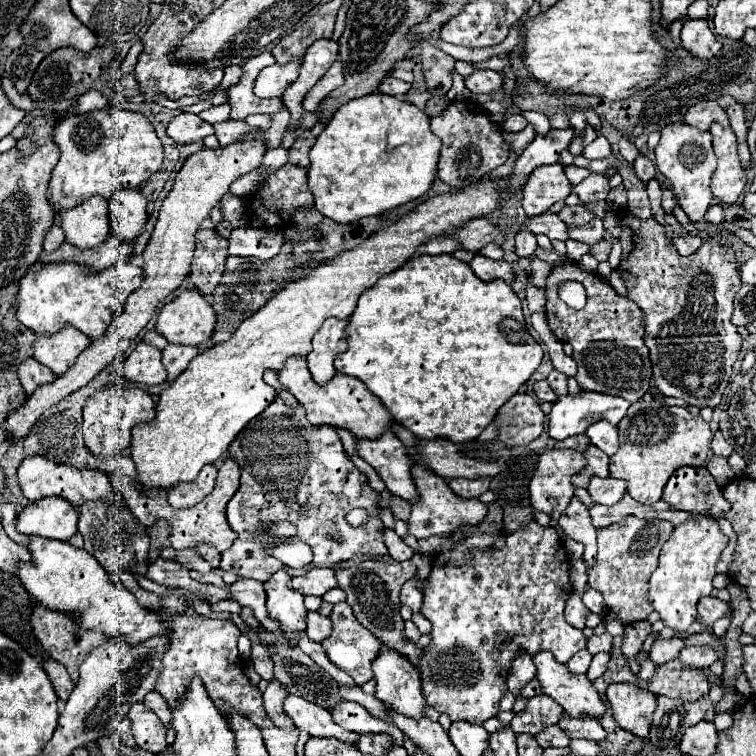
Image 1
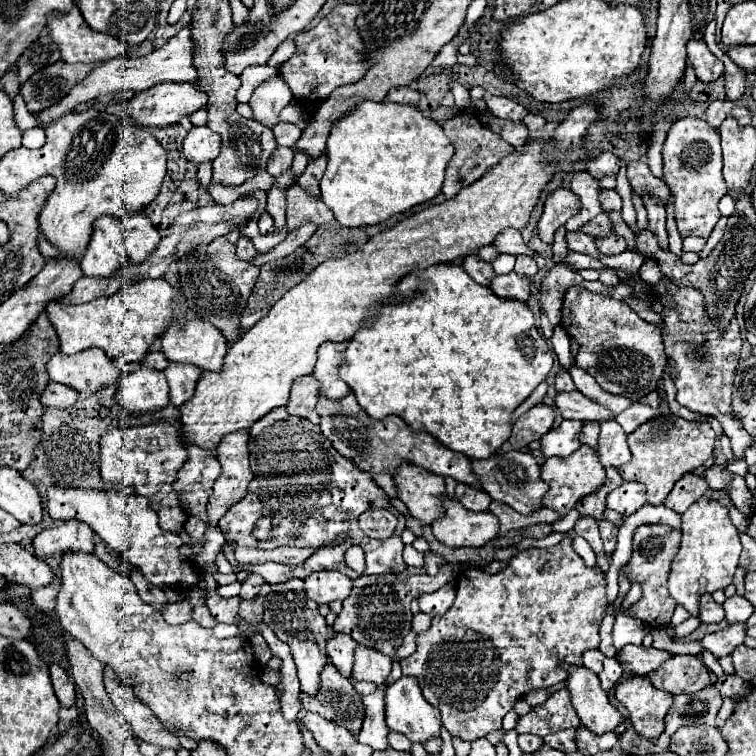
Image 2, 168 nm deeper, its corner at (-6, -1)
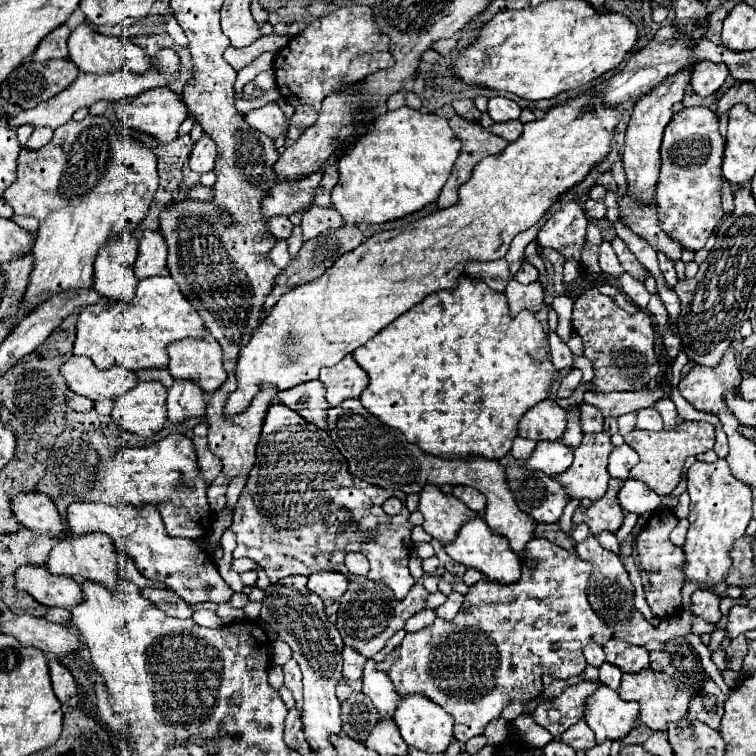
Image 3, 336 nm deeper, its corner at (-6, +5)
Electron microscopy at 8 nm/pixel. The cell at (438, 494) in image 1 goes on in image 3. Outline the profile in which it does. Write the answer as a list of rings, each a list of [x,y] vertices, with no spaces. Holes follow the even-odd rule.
[[[476,517],[472,521],[468,521],[466,525],[462,525],[456,541],[446,545],[444,549],[456,563],[462,563],[470,569],[480,571],[484,581],[496,581],[502,585],[510,585],[510,583],[516,583],[522,575],[522,563],[516,557],[516,553],[508,547],[508,541],[504,541],[504,537],[492,533],[482,517]]]

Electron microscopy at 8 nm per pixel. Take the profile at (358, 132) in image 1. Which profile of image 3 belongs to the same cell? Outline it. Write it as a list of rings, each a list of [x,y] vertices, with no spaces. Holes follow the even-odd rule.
[[[402,107],[396,111],[388,111],[380,115],[368,133],[352,145],[352,149],[338,159],[340,181],[332,191],[332,205],[344,217],[346,223],[388,223],[394,219],[402,219],[420,211],[422,207],[434,203],[454,167],[454,161],[460,155],[460,139],[448,125],[448,119],[438,117],[434,113],[420,113],[410,107]]]

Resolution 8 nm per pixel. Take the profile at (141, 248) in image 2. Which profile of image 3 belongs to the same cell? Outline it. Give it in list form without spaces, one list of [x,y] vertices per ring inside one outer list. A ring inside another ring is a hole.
[[[144,231],[144,237],[138,245],[138,259],[134,265],[136,277],[154,277],[160,275],[160,271],[166,267],[166,241],[160,231]]]

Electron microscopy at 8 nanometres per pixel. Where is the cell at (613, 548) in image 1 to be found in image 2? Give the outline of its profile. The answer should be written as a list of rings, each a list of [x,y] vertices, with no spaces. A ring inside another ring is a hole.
[[[640,525],[634,531],[634,547],[632,547],[632,559],[624,565],[624,575],[628,581],[636,581],[642,587],[642,597],[634,605],[630,605],[630,617],[640,619],[642,623],[650,627],[662,627],[670,623],[670,617],[674,613],[674,599],[668,595],[666,579],[670,573],[670,561],[676,555],[680,547],[682,531],[668,527],[668,525]]]

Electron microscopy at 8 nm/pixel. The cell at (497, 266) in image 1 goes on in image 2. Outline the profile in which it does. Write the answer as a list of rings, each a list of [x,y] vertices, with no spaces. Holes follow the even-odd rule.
[[[516,271],[506,273],[506,275],[494,275],[490,281],[490,289],[498,295],[498,297],[514,297],[520,301],[526,301],[530,295],[530,281],[522,275],[518,275]]]

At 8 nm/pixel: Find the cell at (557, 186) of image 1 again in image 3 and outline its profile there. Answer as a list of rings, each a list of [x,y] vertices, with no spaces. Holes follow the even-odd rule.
[[[566,203],[562,211],[552,215],[538,233],[540,247],[550,247],[558,251],[566,261],[574,259],[582,263],[582,247],[586,241],[588,219],[578,203]]]

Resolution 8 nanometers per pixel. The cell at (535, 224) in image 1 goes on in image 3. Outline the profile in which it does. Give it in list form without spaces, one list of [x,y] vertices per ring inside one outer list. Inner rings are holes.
[[[604,241],[604,243],[598,247],[598,251],[600,251],[600,269],[602,269],[604,273],[612,275],[612,277],[620,277],[620,275],[624,273],[624,269],[622,269],[622,265],[618,263],[618,257],[616,257],[612,245],[610,245],[608,241]]]

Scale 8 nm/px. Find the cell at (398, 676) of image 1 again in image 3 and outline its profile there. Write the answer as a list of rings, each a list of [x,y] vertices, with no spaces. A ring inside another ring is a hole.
[[[422,695],[402,697],[394,723],[406,745],[426,753],[444,753],[454,739],[452,715]]]

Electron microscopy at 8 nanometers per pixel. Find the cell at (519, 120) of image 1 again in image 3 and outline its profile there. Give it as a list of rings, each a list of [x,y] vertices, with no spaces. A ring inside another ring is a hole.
[[[482,113],[480,117],[480,123],[484,125],[484,129],[488,129],[490,133],[496,133],[500,137],[504,137],[508,143],[514,143],[520,133],[522,133],[522,123],[516,119],[516,121],[508,121],[508,123],[496,123],[488,117],[488,113]]]

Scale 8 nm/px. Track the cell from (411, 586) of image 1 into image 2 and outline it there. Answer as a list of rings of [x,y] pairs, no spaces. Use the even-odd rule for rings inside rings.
[[[446,583],[444,587],[440,587],[440,591],[434,591],[434,593],[424,593],[418,597],[418,603],[420,603],[420,611],[430,615],[430,617],[436,617],[436,615],[444,615],[448,611],[448,607],[452,605],[454,601],[454,585]]]

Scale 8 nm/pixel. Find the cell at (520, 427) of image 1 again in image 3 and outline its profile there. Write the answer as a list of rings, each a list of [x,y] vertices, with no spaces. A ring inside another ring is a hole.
[[[540,401],[520,421],[520,437],[532,441],[558,441],[566,429],[566,409],[556,401]]]

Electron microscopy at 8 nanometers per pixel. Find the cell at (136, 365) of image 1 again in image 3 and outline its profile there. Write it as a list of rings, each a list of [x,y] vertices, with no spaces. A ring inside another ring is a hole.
[[[140,381],[114,403],[112,417],[128,433],[152,437],[166,423],[166,389],[158,381]]]

